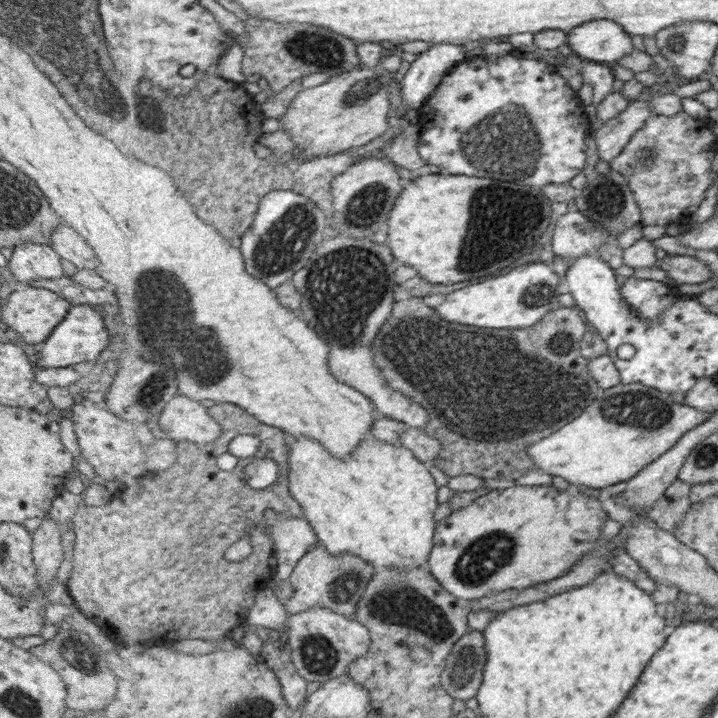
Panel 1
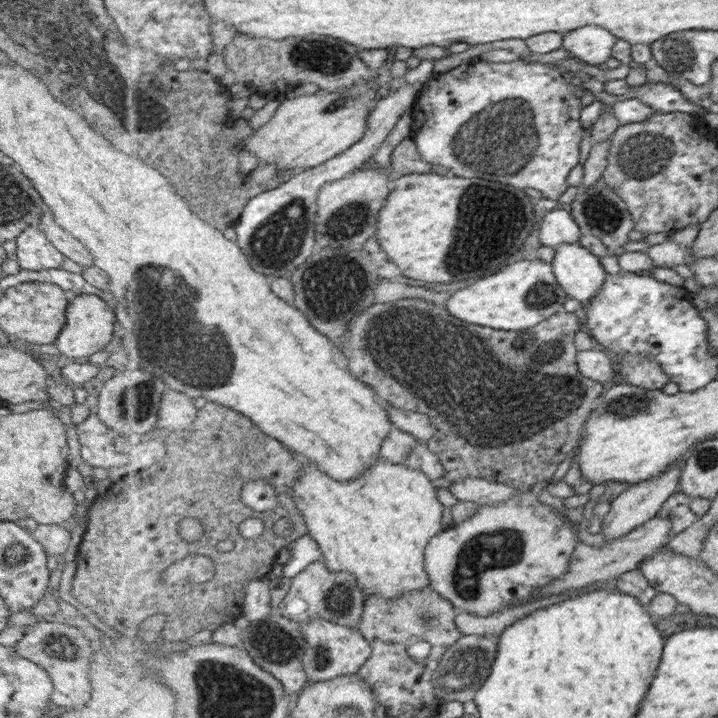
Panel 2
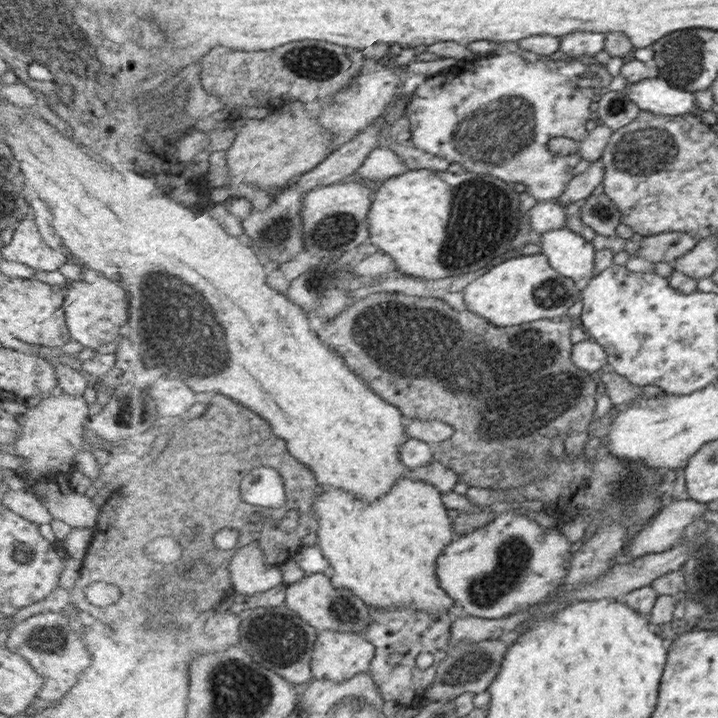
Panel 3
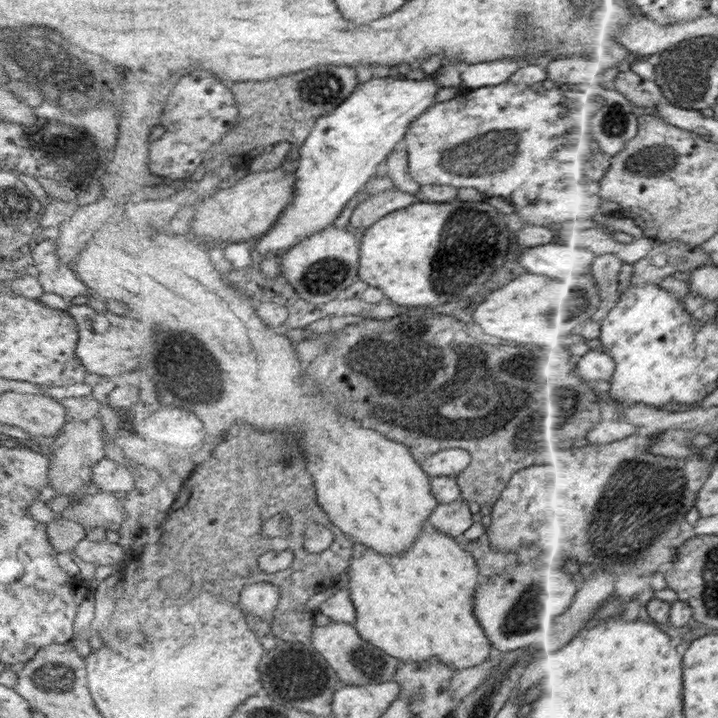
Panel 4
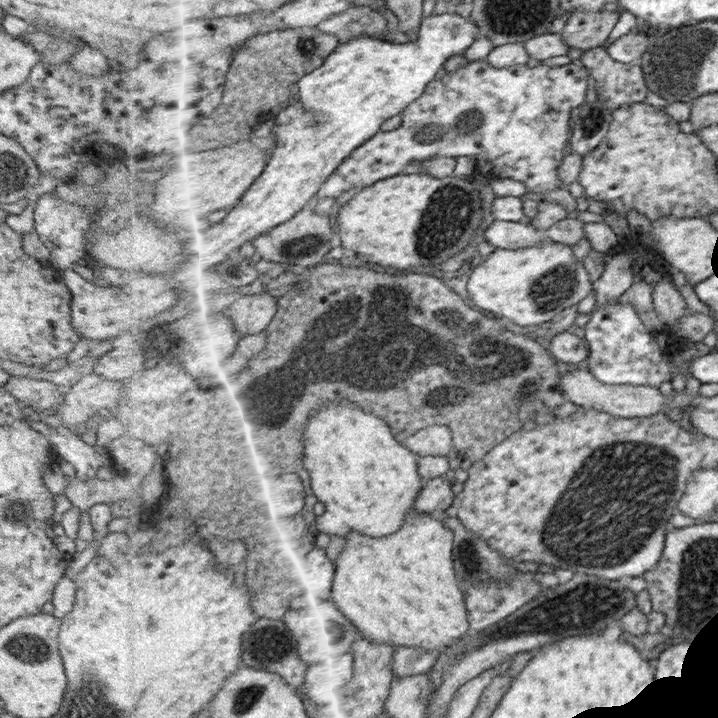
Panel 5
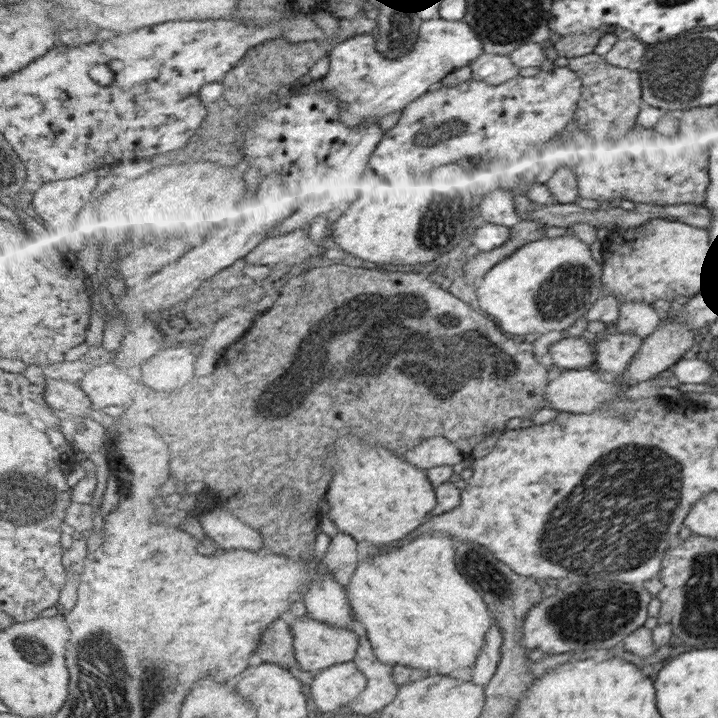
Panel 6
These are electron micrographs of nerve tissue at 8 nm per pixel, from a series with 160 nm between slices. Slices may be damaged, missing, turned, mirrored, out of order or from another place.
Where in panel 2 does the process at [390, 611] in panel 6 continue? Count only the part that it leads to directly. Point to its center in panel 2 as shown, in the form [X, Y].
[378, 527]

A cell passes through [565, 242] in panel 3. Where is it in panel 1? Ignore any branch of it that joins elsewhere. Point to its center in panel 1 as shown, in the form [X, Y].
[689, 343]

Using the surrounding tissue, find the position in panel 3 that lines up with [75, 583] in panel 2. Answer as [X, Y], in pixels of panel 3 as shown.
[80, 579]

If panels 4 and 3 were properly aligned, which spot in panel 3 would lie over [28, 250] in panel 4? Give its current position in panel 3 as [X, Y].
[16, 217]

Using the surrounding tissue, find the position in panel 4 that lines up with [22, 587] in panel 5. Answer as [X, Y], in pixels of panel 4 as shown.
[43, 619]

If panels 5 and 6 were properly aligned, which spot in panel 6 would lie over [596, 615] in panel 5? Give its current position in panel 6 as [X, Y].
[602, 619]

